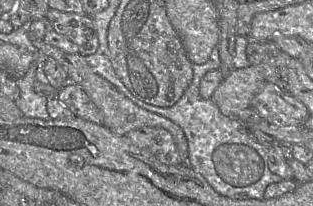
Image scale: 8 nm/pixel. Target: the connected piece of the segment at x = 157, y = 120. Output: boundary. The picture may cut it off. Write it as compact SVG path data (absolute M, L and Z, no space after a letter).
M32 37L31 39L41 56L56 60L66 69L70 81L69 83L80 86L86 92L92 102L100 110L103 118L102 124L112 133L125 136L130 131L142 127L165 128L172 134L183 159L183 163L187 163L188 141L183 130L177 124L159 114L152 113L134 104L118 91L113 84L95 73L92 67L87 63L86 56L80 53L70 54L45 43L43 40L34 39Z

